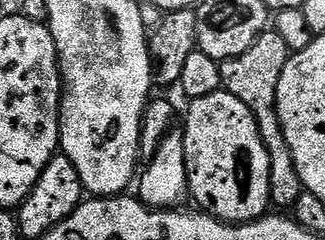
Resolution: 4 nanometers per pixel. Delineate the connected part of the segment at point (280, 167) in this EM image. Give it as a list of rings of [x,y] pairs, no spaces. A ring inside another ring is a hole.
[[[268,29],[260,33],[257,41],[241,57],[224,59],[221,63],[223,90],[229,92],[241,105],[253,113],[257,121],[257,129],[263,138],[265,149],[269,153],[271,166],[271,207],[275,209],[294,208],[297,197],[305,190],[301,177],[293,165],[293,157],[289,153],[289,145],[285,141],[285,133],[281,129],[281,121],[275,106],[277,105],[277,84],[281,82],[281,73],[285,73],[287,60],[293,52],[287,48],[281,33]],[[287,207],[287,208],[283,208]]]

